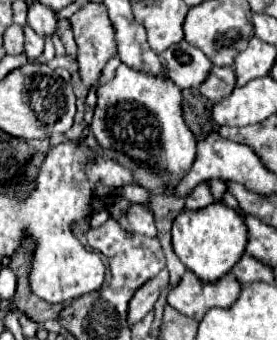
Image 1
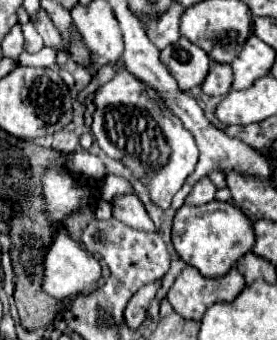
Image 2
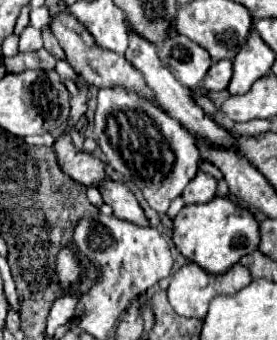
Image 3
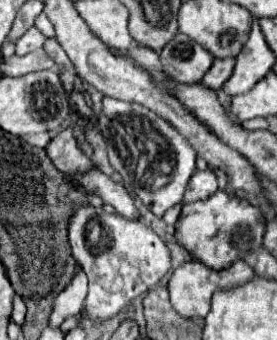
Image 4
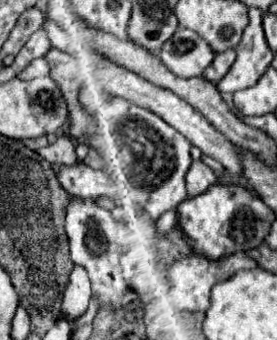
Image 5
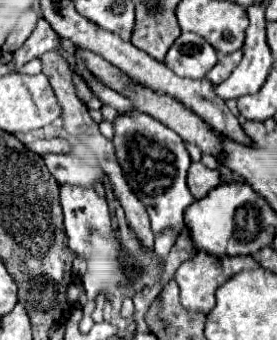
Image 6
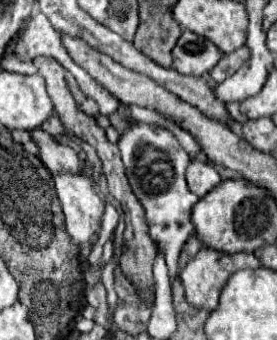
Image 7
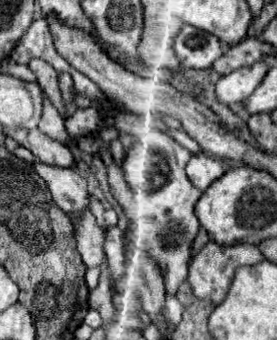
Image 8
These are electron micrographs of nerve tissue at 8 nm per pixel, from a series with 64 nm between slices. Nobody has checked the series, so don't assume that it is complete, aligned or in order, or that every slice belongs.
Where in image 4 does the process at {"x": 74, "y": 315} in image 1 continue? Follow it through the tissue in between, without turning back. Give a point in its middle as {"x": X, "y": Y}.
{"x": 122, "y": 259}

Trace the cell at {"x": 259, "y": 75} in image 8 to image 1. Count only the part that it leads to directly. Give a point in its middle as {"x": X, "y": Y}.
{"x": 257, "y": 60}

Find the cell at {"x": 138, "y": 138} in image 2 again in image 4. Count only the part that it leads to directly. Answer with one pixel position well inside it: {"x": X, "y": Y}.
{"x": 157, "y": 161}

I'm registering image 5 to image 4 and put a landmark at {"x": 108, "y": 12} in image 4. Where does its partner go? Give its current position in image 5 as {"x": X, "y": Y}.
{"x": 106, "y": 8}

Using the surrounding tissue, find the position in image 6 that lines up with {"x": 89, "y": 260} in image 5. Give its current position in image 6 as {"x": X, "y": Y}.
{"x": 87, "y": 256}

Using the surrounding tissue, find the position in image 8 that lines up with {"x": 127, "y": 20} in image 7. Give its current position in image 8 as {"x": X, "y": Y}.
{"x": 126, "y": 25}

